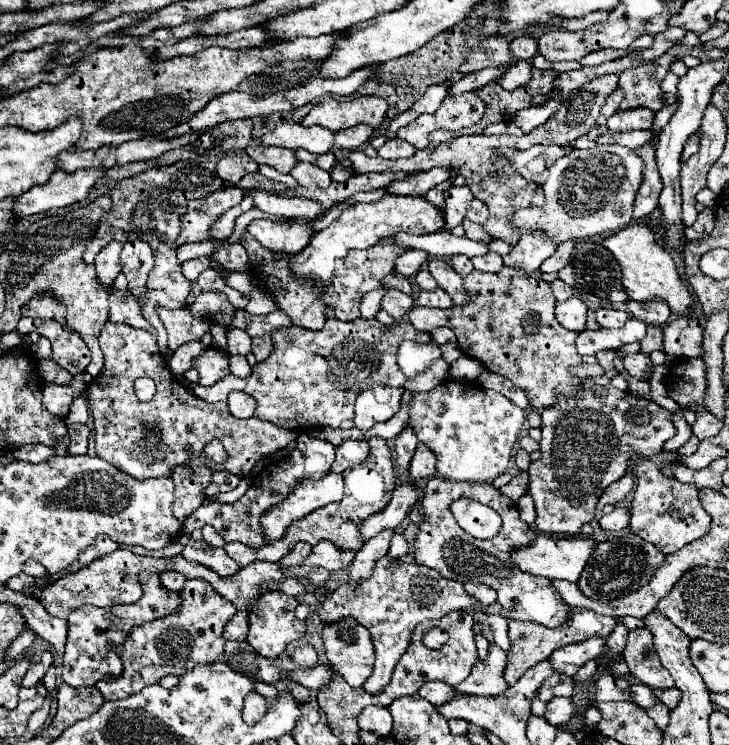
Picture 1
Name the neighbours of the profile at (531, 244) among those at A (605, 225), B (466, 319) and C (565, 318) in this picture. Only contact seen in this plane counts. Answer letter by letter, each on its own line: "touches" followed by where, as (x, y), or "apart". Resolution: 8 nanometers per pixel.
A: touches (543, 234)
B: touches (521, 270)
C: apart

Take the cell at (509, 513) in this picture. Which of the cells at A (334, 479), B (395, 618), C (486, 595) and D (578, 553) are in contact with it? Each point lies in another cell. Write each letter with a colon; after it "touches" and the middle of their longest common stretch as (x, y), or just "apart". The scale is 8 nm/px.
A: apart
B: touches (439, 573)
C: touches (485, 584)
D: touches (520, 568)

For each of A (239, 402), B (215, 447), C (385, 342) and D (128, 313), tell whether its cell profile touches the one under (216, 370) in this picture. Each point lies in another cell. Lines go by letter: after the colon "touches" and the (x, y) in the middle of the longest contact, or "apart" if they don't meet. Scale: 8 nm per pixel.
A: apart
B: apart
C: touches (214, 384)
D: apart

